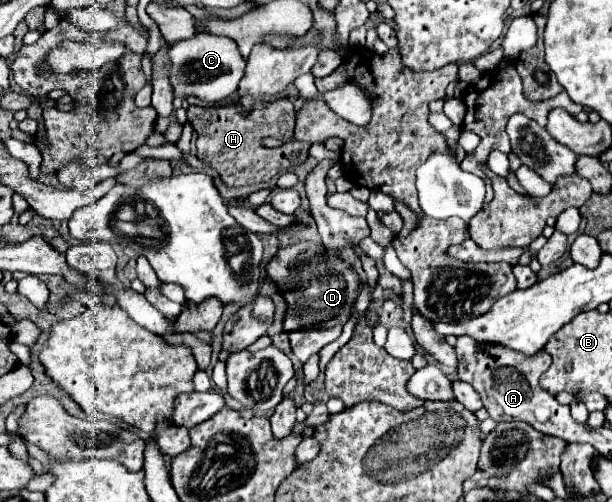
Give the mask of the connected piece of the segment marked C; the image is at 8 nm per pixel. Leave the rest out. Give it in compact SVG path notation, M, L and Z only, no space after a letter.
M155 27L149 33L147 47L143 55L153 59L163 47L167 47L169 57L169 79L171 87L175 91L175 97L197 97L203 103L215 105L227 97L231 97L243 77L245 71L245 59L241 57L237 43L233 43L229 37L217 37L217 35L193 35L191 39L179 39L179 41L167 41L161 31Z

